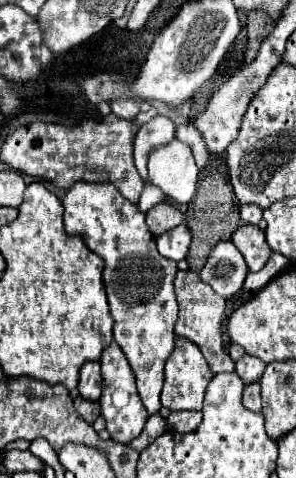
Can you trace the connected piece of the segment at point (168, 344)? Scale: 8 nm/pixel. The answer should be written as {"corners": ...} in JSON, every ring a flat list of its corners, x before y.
{"corners":[[76,183,66,191,66,197,62,201,64,205,64,225,68,235,82,237,84,245,92,249,98,257,104,259,104,287,110,303,110,315,114,319,114,339,122,347,134,377,136,387,142,397,144,407,150,415,160,411,160,391,164,381,164,363,170,357,170,351,174,349,174,323,178,319,178,305,174,295,174,275,176,275,176,263,162,257,156,249,154,235,148,231,144,223,144,213,138,211,134,203,122,197,122,193,116,187,98,185,98,183]]}

